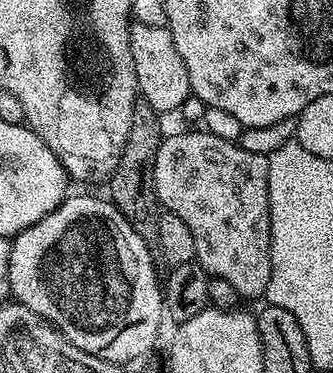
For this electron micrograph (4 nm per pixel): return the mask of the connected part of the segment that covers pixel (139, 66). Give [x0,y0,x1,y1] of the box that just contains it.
[130,21,191,116]

